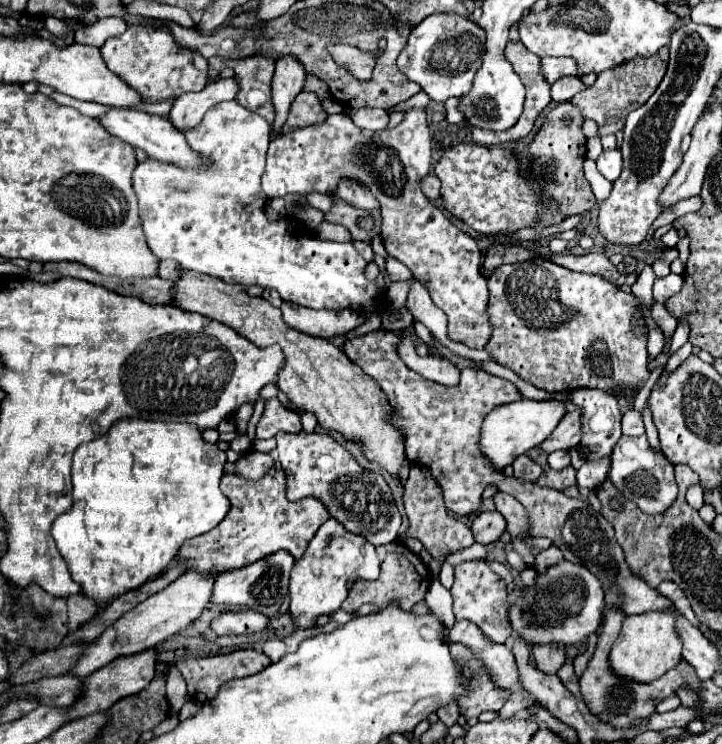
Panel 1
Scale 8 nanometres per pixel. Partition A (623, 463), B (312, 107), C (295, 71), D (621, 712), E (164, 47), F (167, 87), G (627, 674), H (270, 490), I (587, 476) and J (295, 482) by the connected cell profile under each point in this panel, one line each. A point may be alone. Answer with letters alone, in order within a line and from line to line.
A
B
C
D
E F
G
H
I
J

